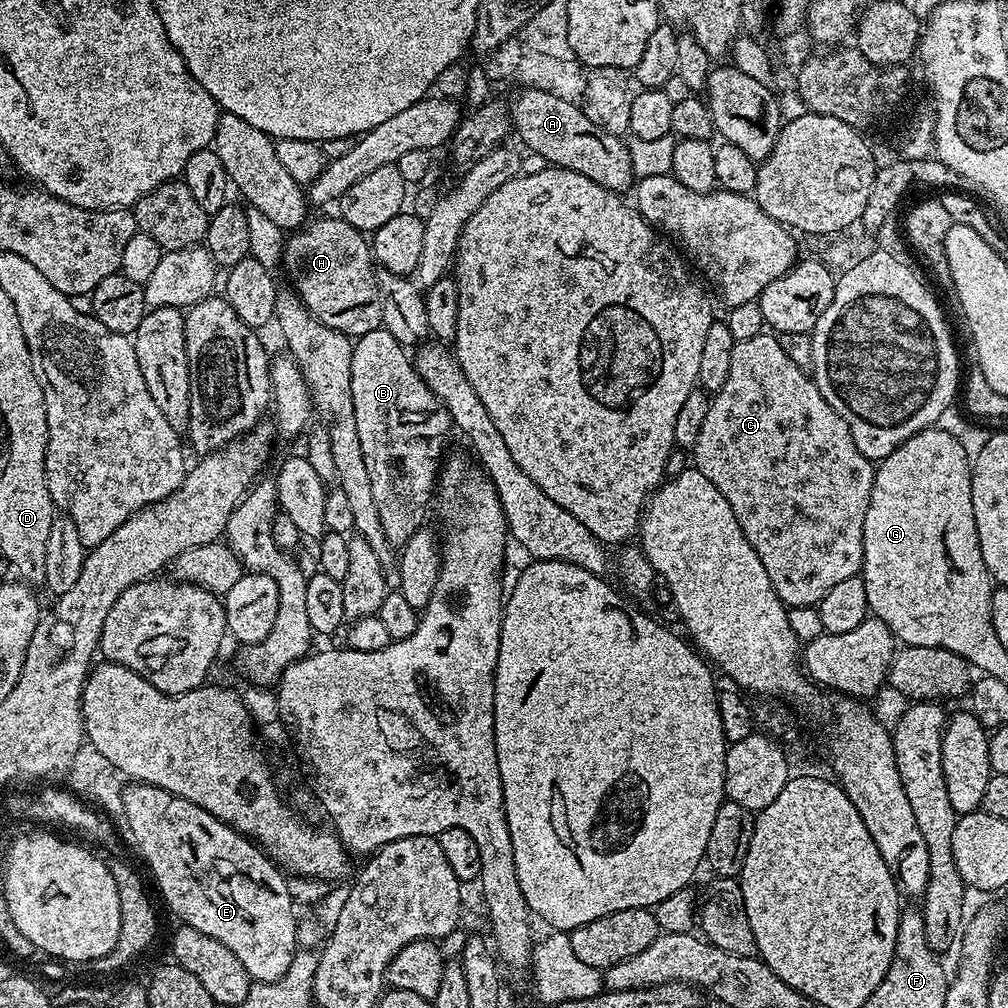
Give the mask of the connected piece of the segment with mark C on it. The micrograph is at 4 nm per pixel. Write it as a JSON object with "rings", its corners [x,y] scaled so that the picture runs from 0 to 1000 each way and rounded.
{"rings":[[[755,331],[748,335],[731,337],[728,343],[728,351],[724,358],[724,372],[720,375],[720,380],[716,382],[716,387],[712,387],[705,394],[702,406],[700,407],[700,416],[696,419],[696,431],[692,431],[690,440],[685,446],[685,452],[688,452],[688,463],[724,498],[728,506],[728,514],[732,514],[732,522],[736,522],[736,530],[740,530],[740,538],[748,542],[752,554],[756,554],[756,562],[760,562],[760,569],[764,569],[764,577],[772,589],[772,593],[782,603],[791,603],[792,601],[810,601],[813,600],[819,589],[823,589],[826,581],[831,581],[831,577],[836,577],[838,573],[850,570],[857,563],[857,519],[859,518],[859,506],[863,502],[863,490],[865,489],[865,479],[869,473],[866,457],[858,454],[855,446],[847,442],[847,431],[843,431],[843,423],[815,395],[809,377],[799,366],[788,363],[784,359],[784,351],[776,347],[773,336],[766,331]]]}

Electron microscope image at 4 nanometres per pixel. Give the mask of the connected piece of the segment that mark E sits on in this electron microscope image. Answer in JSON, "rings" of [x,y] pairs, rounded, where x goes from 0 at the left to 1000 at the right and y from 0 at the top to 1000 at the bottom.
{"rings":[[[131,776],[122,781],[120,803],[127,823],[168,903],[184,920],[199,923],[220,936],[244,959],[255,975],[275,973],[284,966],[296,943],[296,921],[286,872],[253,834],[212,812],[194,797],[164,782]]]}

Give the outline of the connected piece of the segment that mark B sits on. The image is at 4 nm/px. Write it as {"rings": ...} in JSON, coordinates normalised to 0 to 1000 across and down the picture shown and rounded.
{"rings":[[[375,324],[367,327],[367,331],[359,331],[350,340],[349,358],[347,359],[347,391],[351,395],[351,419],[355,423],[355,438],[359,438],[359,454],[363,458],[363,466],[367,470],[367,486],[371,490],[371,502],[375,502],[375,514],[379,514],[379,526],[383,526],[383,534],[391,542],[400,542],[411,529],[419,524],[422,519],[421,507],[425,504],[425,487],[430,487],[435,473],[438,467],[437,455],[440,452],[440,439],[444,437],[444,428],[449,428],[450,422],[448,412],[444,409],[443,401],[439,401],[435,394],[423,383],[416,371],[413,369],[413,363],[408,352],[404,353],[402,342],[391,335],[382,325]]]}

